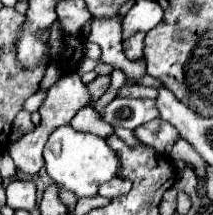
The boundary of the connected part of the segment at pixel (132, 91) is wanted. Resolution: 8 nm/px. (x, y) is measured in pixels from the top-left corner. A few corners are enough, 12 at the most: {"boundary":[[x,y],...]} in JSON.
{"boundary":[[123,85],[121,97],[157,97],[157,89]]}

